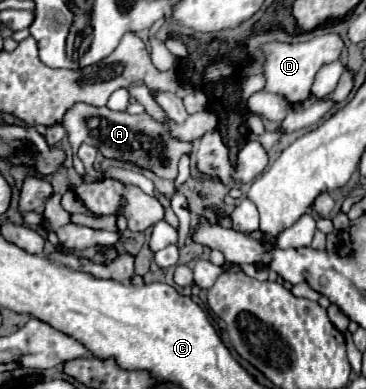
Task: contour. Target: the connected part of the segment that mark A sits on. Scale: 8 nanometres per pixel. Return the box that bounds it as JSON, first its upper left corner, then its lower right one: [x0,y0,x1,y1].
[62,102,192,180]

